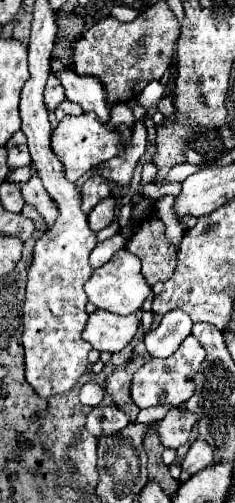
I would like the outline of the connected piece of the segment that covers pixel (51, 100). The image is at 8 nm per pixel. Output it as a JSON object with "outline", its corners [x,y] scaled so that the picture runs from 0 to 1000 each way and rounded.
{"outline":[[[213,145],[204,165],[196,165],[196,181],[187,181],[187,205],[204,217],[238,217],[247,205],[264,205],[272,193],[272,173],[255,169],[255,157],[238,145]]]}

